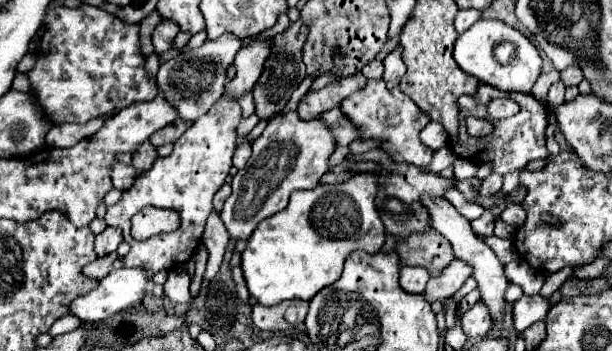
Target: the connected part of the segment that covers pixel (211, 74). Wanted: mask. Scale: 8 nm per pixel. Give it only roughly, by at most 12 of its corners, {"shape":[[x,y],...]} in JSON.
{"shape":[[225,34],[159,66],[157,86],[193,122],[223,94],[241,40]]}

